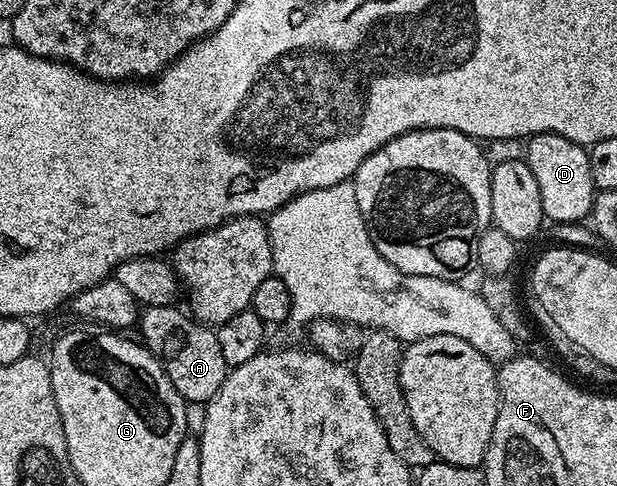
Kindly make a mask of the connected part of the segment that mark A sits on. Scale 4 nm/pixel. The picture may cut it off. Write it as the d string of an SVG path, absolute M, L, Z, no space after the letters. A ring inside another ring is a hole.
M176 304L147 307L138 319L139 337L148 351L158 359L170 384L174 384L185 402L207 404L212 401L218 388L222 388L230 368L222 356L215 329L197 322L191 313L183 309L180 311L178 307Z

